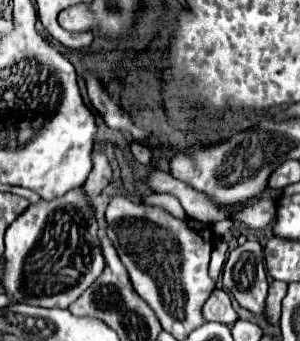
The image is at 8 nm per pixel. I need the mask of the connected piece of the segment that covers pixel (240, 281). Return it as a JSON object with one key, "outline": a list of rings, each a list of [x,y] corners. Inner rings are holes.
{"outline":[[[247,240],[243,246],[235,246],[229,252],[221,274],[223,288],[253,314],[263,314],[265,310],[267,274],[263,262],[263,246],[257,240]]]}

